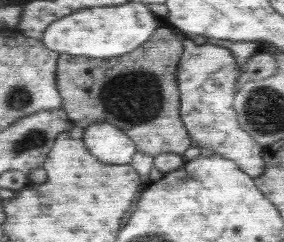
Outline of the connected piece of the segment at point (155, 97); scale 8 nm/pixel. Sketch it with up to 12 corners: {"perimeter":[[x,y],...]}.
{"perimeter":[[161,24],[101,61],[60,54],[61,108],[79,128],[111,124],[139,153],[183,156],[176,67]]}

